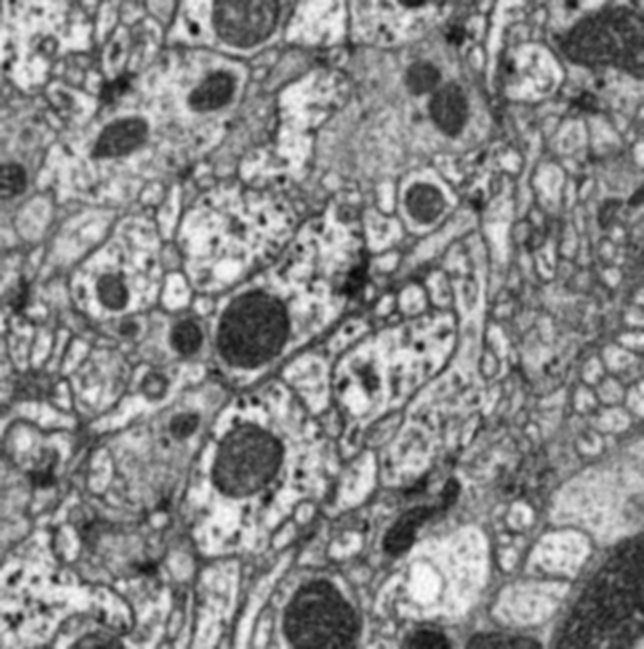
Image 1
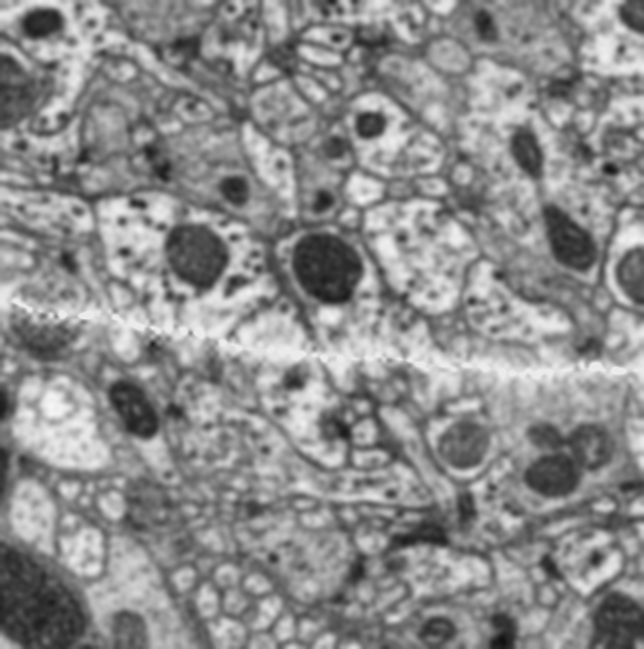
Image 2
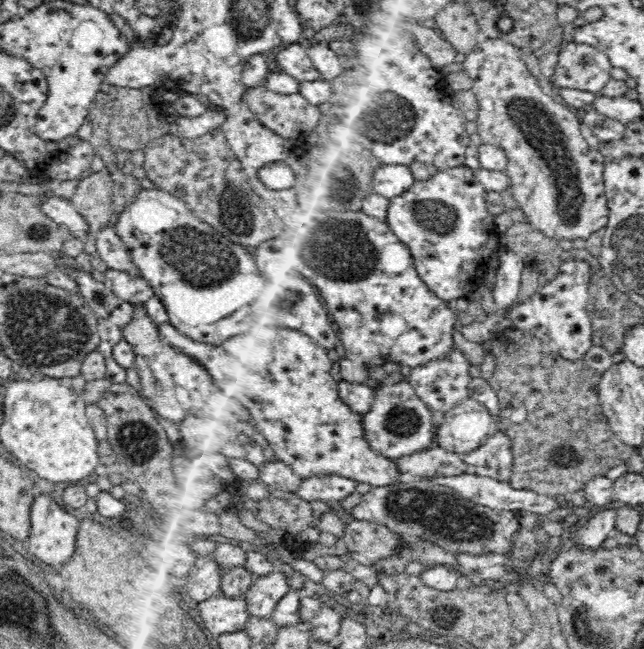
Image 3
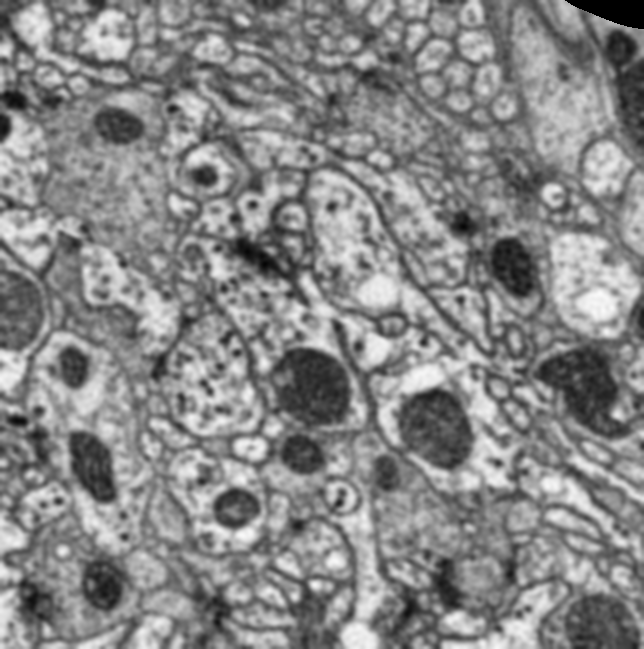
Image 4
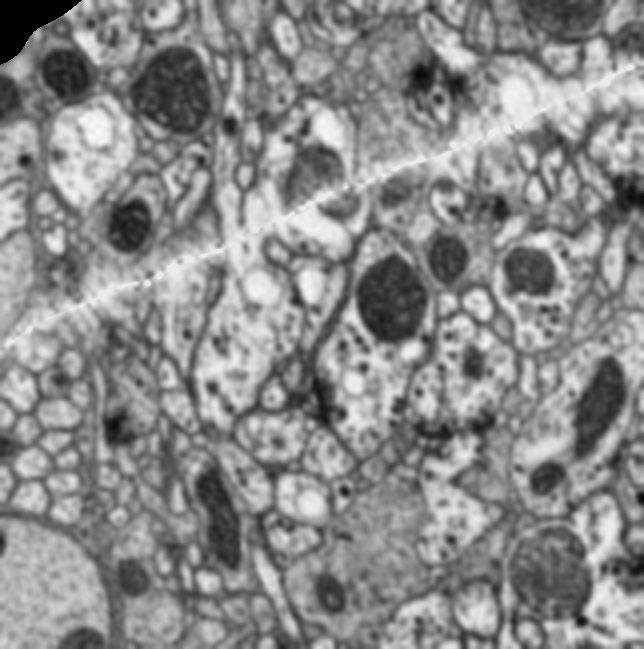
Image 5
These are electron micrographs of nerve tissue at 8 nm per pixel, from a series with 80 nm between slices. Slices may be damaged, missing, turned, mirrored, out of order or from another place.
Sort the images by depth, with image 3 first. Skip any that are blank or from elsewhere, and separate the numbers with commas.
3, 5, 4, 1, 2

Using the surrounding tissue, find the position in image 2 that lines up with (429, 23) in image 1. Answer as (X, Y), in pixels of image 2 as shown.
(642, 458)

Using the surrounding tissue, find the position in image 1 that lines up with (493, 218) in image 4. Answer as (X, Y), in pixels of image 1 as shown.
(479, 462)

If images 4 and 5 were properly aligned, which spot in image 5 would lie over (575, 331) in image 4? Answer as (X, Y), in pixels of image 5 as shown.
(134, 129)

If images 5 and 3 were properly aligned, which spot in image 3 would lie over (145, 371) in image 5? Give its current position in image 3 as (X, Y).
(272, 500)

